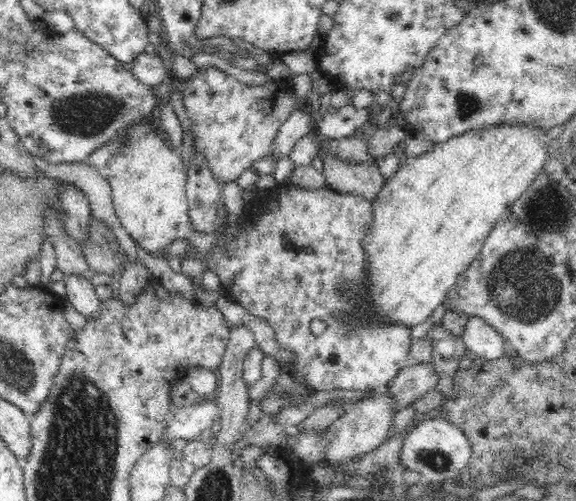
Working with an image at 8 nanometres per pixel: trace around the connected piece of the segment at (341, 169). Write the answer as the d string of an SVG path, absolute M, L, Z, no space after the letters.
M316 137L316 145L324 162L326 187L341 194L357 193L364 195L367 201L373 202L385 184L385 179L375 162L357 165L334 158L331 151L323 144L322 138Z

